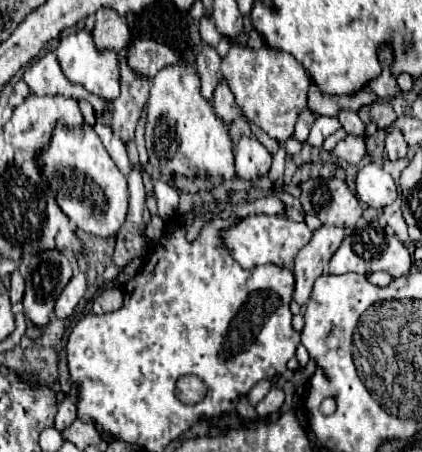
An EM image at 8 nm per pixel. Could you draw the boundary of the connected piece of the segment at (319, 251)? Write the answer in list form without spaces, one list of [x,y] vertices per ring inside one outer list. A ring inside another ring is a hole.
[[[321,226],[313,232],[313,238],[303,246],[295,258],[295,294],[293,300],[303,306],[313,290],[315,280],[323,274],[325,266],[331,262],[333,254],[341,246],[347,234],[345,226]]]

